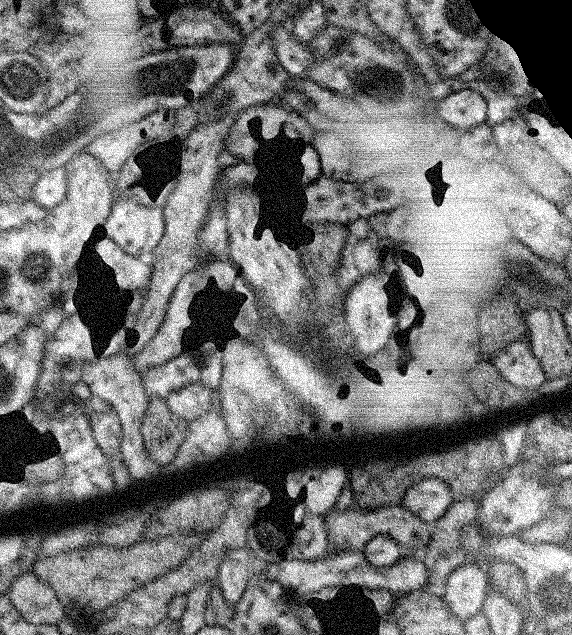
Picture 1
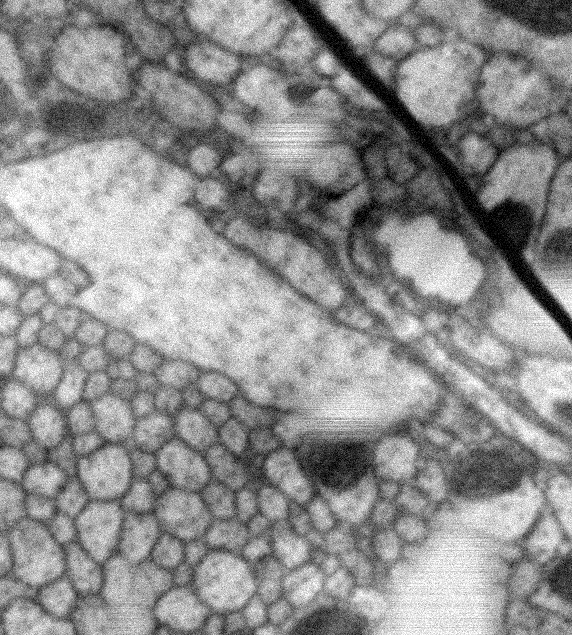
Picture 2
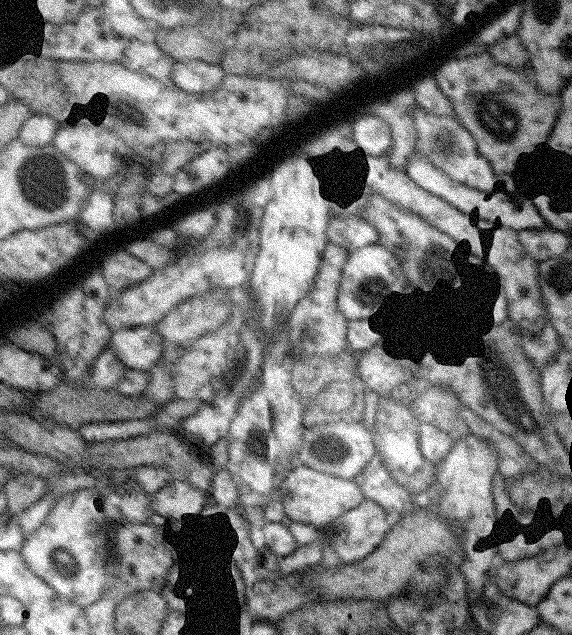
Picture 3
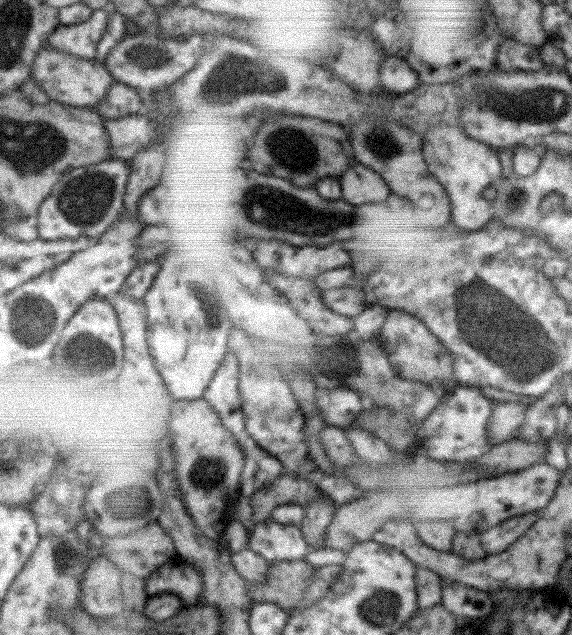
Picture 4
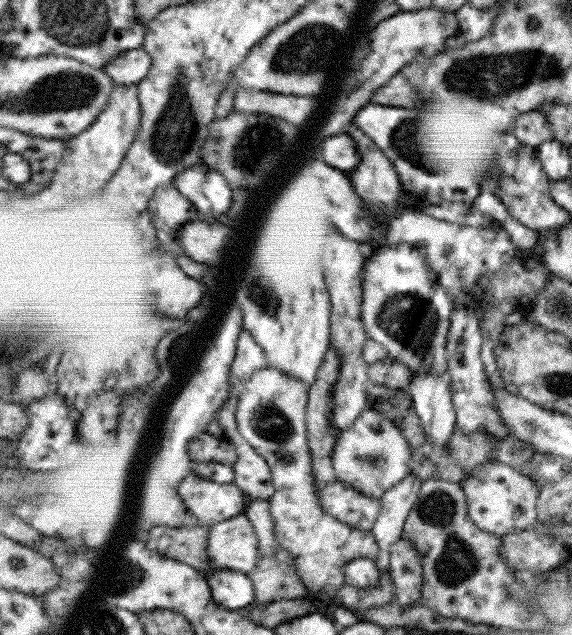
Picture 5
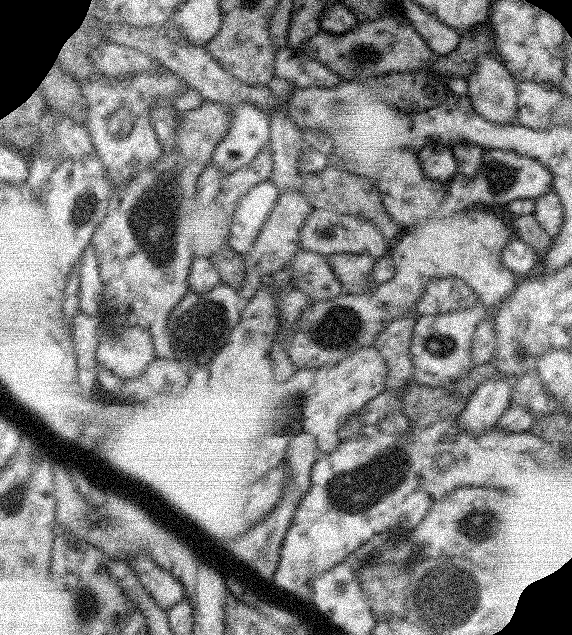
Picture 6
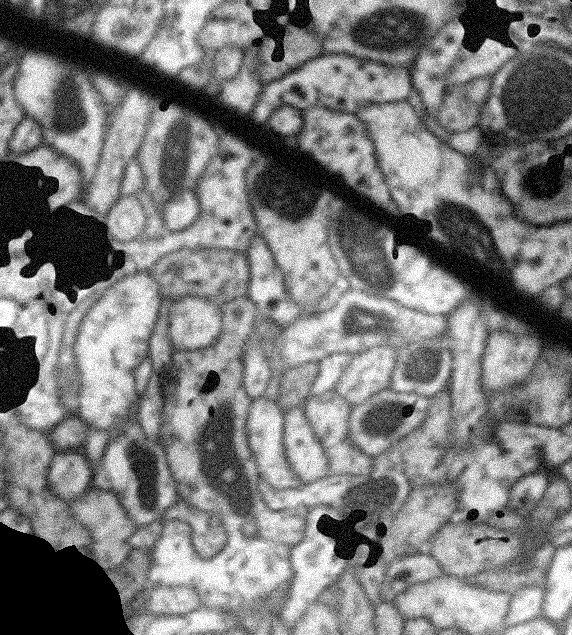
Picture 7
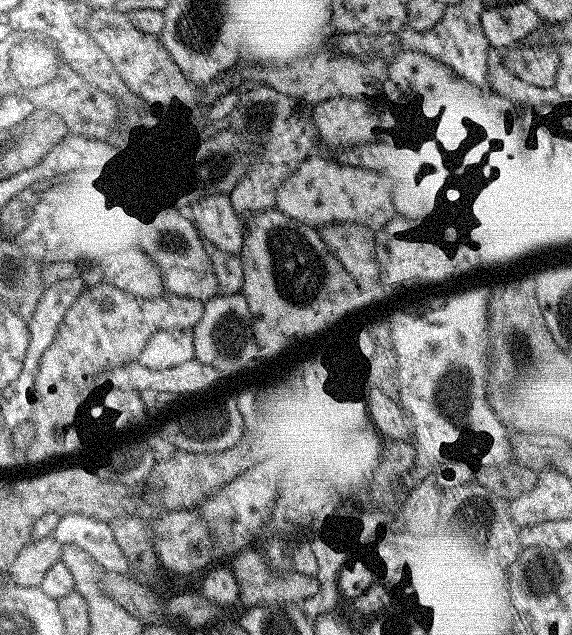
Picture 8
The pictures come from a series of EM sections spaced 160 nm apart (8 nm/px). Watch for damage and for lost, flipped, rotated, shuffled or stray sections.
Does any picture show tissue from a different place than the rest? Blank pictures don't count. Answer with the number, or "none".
2

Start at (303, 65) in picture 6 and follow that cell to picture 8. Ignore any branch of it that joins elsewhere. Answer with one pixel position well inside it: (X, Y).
(95, 537)

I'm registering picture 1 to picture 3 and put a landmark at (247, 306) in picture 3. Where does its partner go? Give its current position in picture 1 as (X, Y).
(286, 372)

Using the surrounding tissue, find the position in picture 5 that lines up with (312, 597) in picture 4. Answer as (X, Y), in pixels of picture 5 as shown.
(172, 560)

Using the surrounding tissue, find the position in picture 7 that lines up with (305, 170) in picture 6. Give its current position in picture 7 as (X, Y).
(389, 481)

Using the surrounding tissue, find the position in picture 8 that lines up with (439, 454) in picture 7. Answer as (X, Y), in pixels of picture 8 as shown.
(214, 496)

